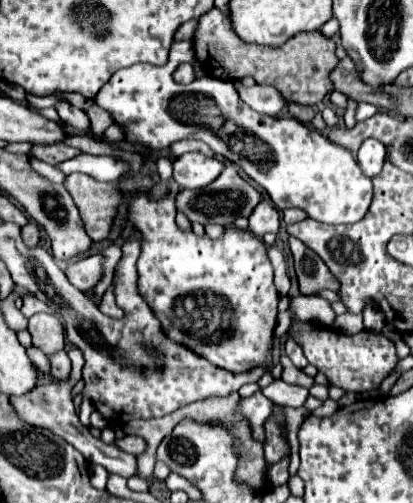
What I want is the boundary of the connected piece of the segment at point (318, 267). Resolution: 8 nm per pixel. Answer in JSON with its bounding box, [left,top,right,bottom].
[290,236,338,294]

